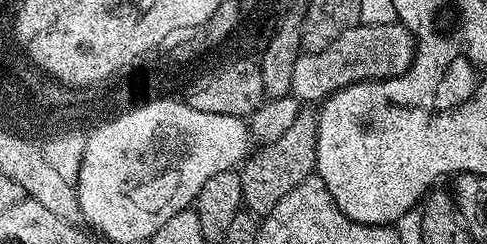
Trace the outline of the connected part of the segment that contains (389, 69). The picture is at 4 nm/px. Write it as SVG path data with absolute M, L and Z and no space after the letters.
M359 23L336 43L328 43L324 51L315 53L303 52L296 59L296 67L292 67L292 83L290 93L299 102L315 101L321 103L338 89L346 89L361 81L387 81L393 77L404 75L414 62L414 36L401 23L393 25L363 25Z

